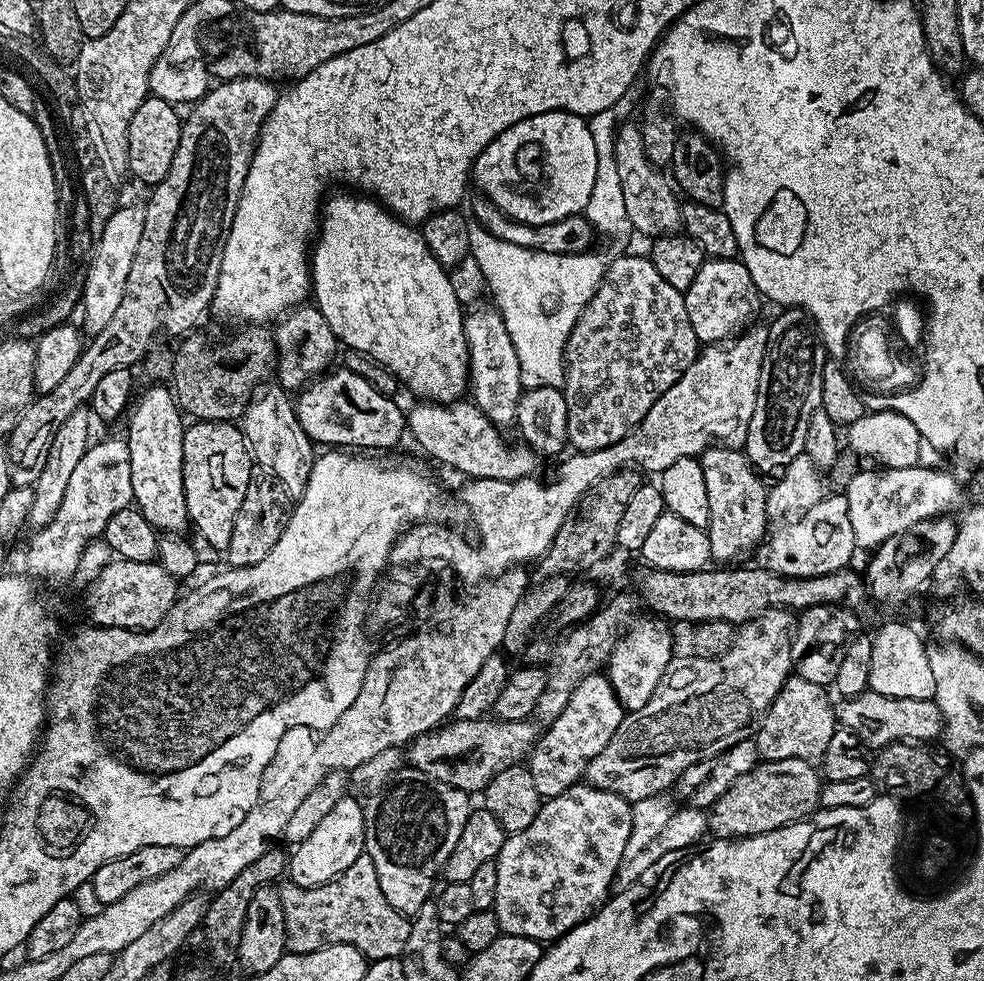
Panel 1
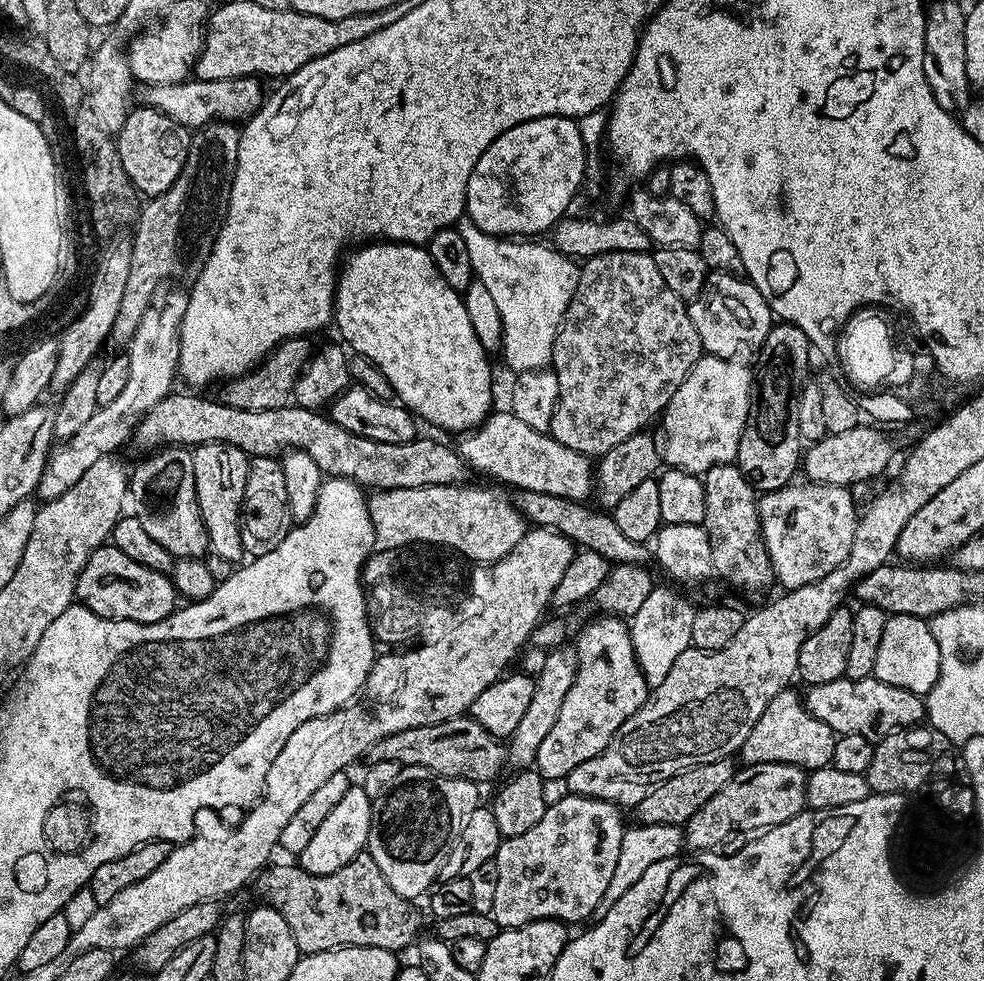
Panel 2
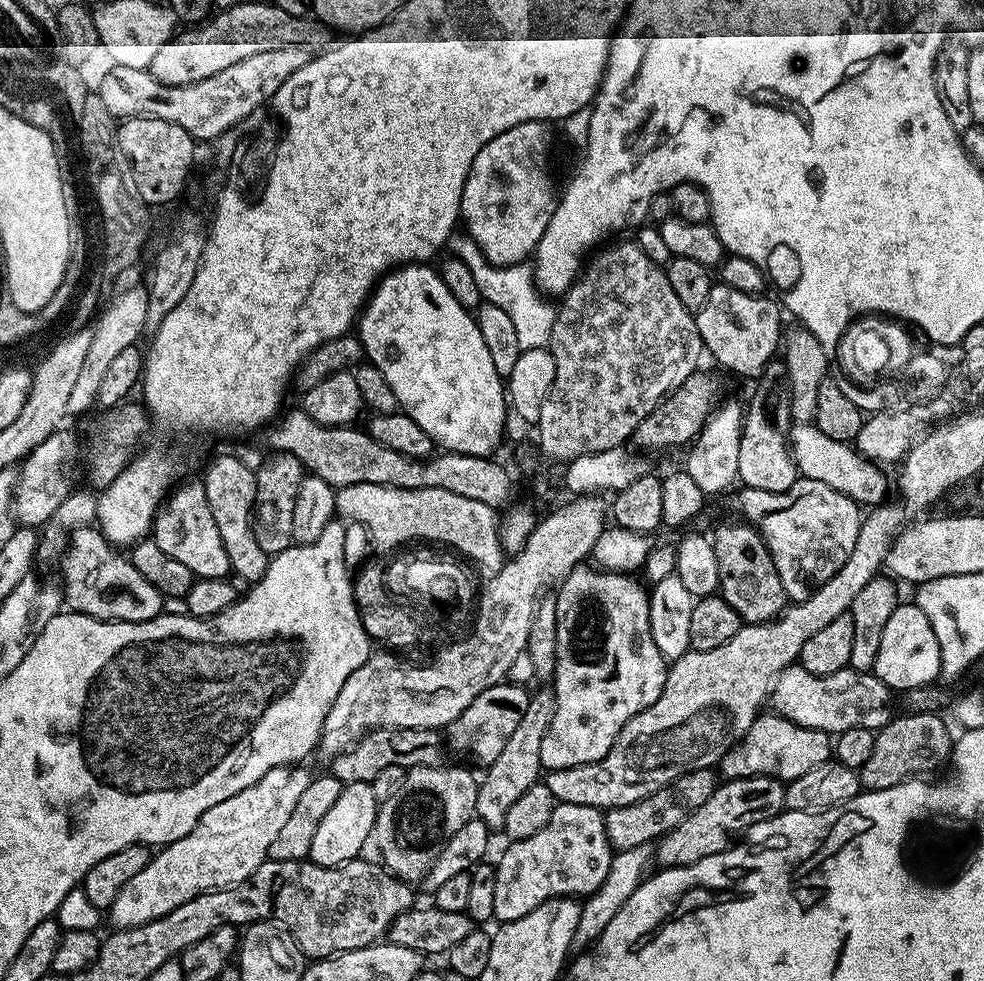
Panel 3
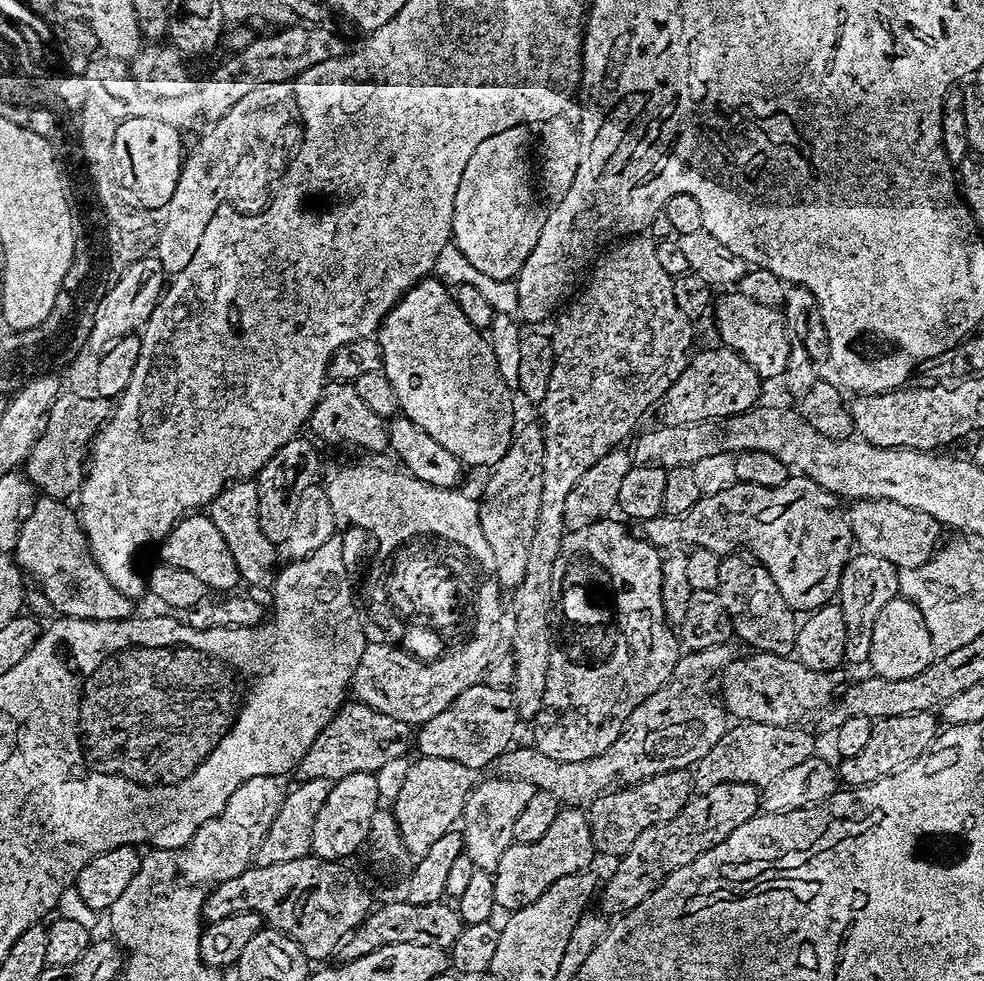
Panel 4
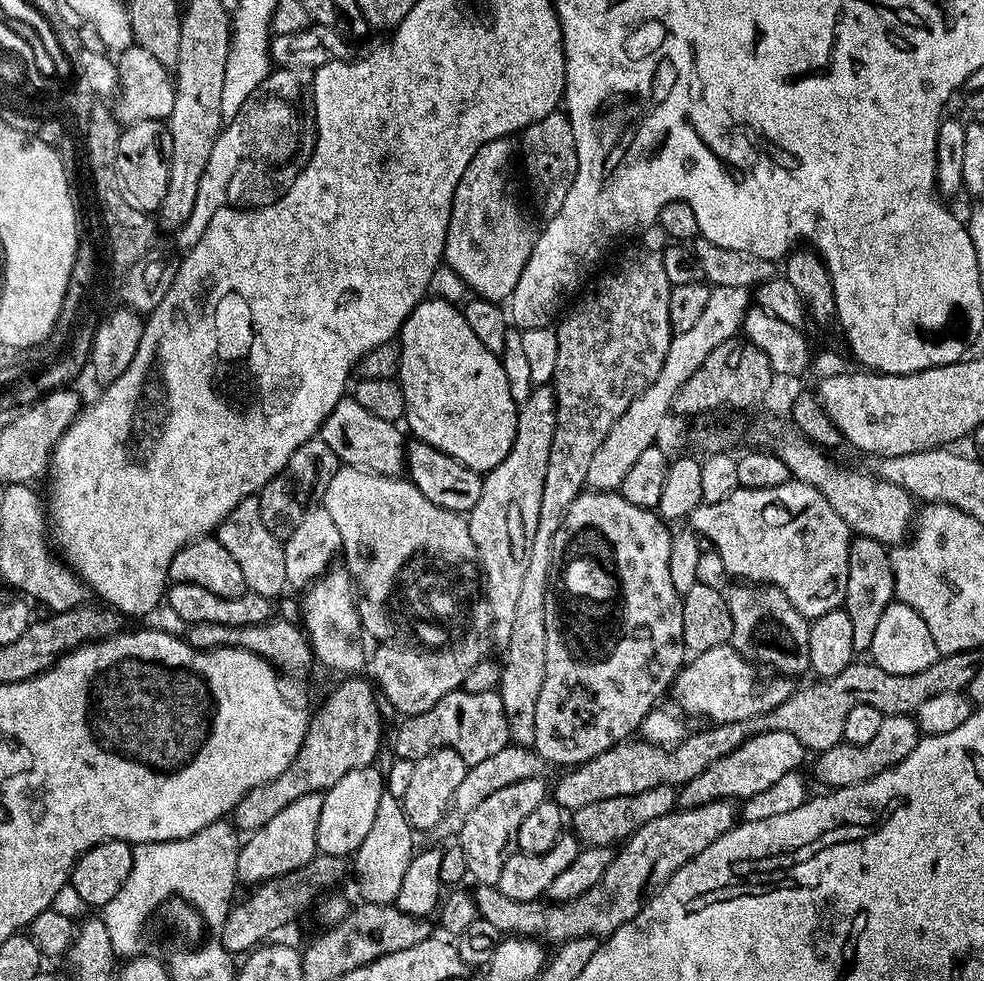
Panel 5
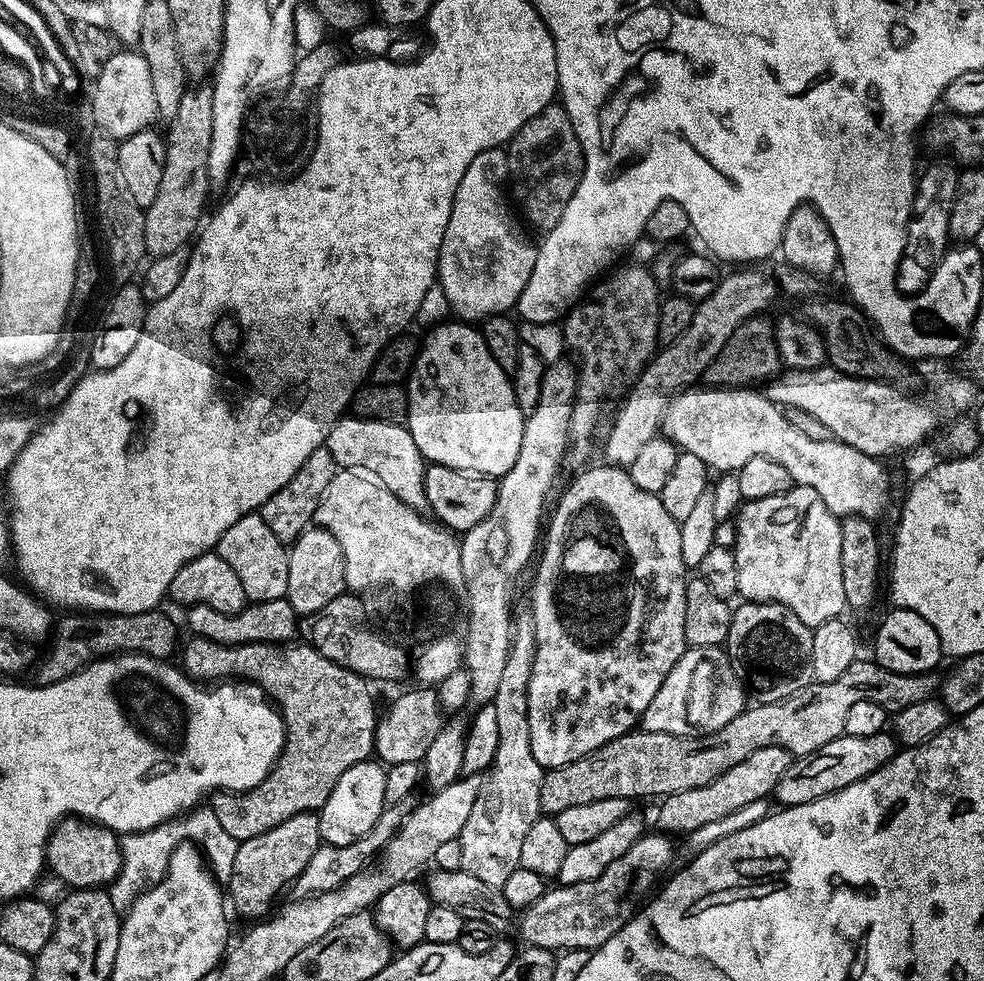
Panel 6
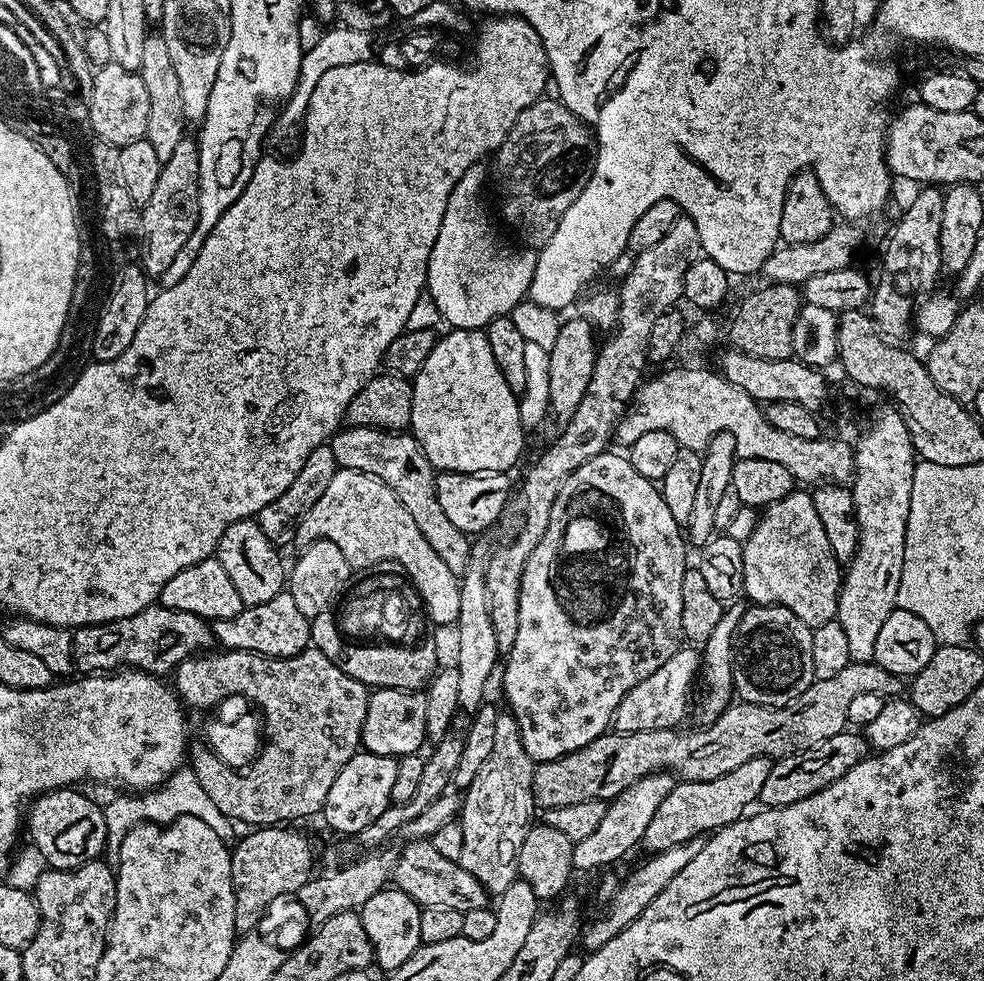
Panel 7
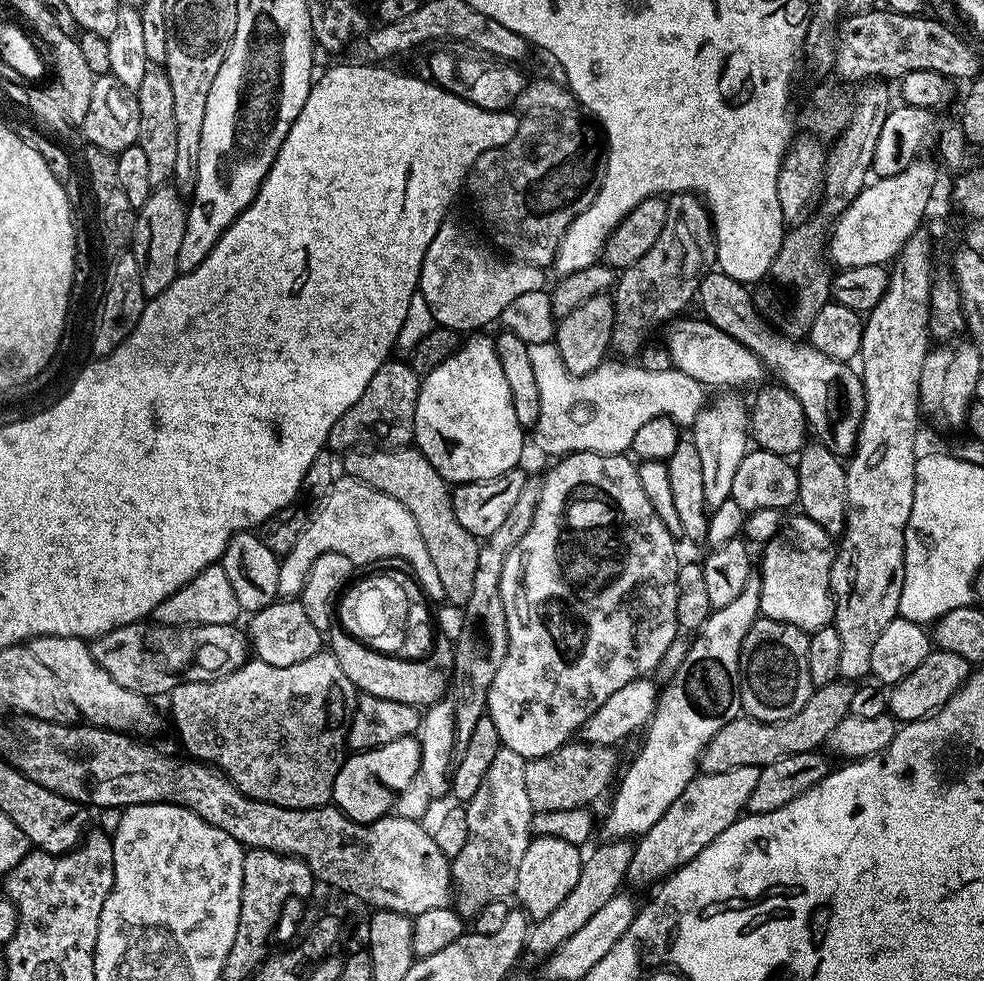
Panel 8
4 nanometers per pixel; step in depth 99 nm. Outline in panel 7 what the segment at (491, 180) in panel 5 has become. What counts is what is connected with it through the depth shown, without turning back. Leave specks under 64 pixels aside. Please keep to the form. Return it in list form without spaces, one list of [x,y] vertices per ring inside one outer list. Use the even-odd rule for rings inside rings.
[[[483,163],[470,166],[462,178],[458,178],[458,186],[450,194],[450,202],[446,202],[446,214],[442,214],[440,236],[434,242],[434,250],[430,250],[428,263],[427,295],[432,297],[434,306],[438,306],[440,318],[449,329],[479,328],[487,329],[488,323],[499,316],[507,316],[514,306],[527,297],[534,270],[536,269],[537,253],[531,247],[515,248],[507,244],[496,233],[496,224],[488,213],[488,200],[480,196],[484,187],[490,184],[490,172],[484,169]]]

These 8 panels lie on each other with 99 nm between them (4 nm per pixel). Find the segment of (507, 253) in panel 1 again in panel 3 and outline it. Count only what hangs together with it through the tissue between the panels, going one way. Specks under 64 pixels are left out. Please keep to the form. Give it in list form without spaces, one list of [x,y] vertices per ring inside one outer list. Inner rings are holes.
[[[464,230],[452,232],[446,248],[451,255],[462,258],[462,262],[466,262],[470,274],[474,274],[474,282],[478,282],[481,297],[487,303],[502,306],[502,310],[506,310],[508,317],[514,321],[514,330],[518,334],[518,346],[521,350],[549,347],[556,321],[557,305],[537,288],[531,263],[492,264],[482,254],[478,242],[474,242],[474,238]]]

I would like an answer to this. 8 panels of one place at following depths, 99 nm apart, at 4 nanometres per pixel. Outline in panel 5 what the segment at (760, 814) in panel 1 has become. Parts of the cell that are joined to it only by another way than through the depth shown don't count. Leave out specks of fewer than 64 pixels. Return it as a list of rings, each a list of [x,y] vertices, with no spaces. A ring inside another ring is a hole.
[[[715,800],[697,808],[680,808],[670,814],[662,814],[662,818],[646,822],[642,830],[625,840],[613,855],[610,866],[606,866],[606,874],[602,874],[602,878],[598,878],[598,882],[578,898],[544,903],[540,900],[515,900],[506,898],[506,894],[493,885],[481,884],[475,889],[476,896],[474,892],[476,911],[483,920],[498,926],[501,934],[508,938],[539,938],[549,945],[552,943],[552,946],[587,936],[607,938],[633,920],[650,894],[655,894],[677,870],[686,866],[686,862],[702,854],[710,842],[722,838],[722,834],[730,831],[737,820],[738,808],[731,800]]]

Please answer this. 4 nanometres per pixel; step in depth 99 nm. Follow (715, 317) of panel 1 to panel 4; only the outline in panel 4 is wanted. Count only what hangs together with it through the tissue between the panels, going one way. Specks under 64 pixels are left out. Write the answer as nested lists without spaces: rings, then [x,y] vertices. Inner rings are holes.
[[[739,290],[725,291],[724,297],[714,304],[716,312],[716,332],[720,335],[719,343],[725,348],[734,350],[760,376],[761,381],[768,382],[783,377],[786,366],[790,362],[790,342],[787,340],[786,322],[780,308],[762,306],[746,298]]]

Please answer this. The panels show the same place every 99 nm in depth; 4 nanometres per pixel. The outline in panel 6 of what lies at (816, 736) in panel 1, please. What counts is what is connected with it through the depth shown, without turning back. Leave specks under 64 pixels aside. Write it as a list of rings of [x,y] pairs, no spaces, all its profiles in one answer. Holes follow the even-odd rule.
[[[766,746],[754,750],[750,758],[738,762],[738,766],[730,766],[726,774],[714,778],[706,786],[694,786],[694,790],[682,790],[659,801],[660,809],[656,812],[655,827],[665,834],[687,834],[698,830],[698,826],[706,826],[706,822],[714,822],[718,818],[726,818],[726,814],[734,814],[742,806],[758,800],[768,800],[775,793],[778,778],[786,774],[786,766],[790,754],[785,748]]]

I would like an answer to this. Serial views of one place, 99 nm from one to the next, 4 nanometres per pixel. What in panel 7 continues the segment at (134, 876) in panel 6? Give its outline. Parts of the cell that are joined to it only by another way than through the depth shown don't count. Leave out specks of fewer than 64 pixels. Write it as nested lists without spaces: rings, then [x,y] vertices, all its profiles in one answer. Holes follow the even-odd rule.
[[[191,766],[177,768],[164,785],[147,794],[128,794],[125,800],[112,800],[109,804],[105,803],[103,809],[109,837],[116,842],[123,840],[124,835],[141,822],[155,822],[163,826],[172,823],[180,816],[202,818],[202,822],[209,824],[218,834],[218,838],[226,842],[231,841],[232,828],[234,828],[233,821],[229,820],[226,814],[222,814],[222,810],[214,806],[210,794],[202,790],[202,782],[198,782]]]

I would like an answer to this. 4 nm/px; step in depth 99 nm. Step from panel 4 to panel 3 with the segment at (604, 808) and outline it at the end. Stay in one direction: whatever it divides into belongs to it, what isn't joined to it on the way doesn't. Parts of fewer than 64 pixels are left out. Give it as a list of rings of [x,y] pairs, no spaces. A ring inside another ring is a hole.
[[[696,768],[693,772],[683,772],[665,788],[654,790],[654,794],[638,802],[630,802],[630,806],[607,809],[604,812],[606,836],[616,852],[634,850],[634,846],[659,841],[661,836],[674,830],[678,822],[682,822],[691,812],[698,810],[698,806],[702,806],[702,802],[706,802],[706,798],[714,794],[716,787],[718,787],[718,776],[712,768]]]

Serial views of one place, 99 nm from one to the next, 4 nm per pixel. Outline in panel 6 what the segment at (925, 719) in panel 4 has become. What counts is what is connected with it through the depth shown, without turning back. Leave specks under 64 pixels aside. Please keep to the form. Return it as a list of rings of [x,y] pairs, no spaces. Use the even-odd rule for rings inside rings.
[[[888,730],[863,738],[839,736],[834,738],[834,742],[826,742],[826,746],[822,746],[817,752],[789,759],[786,774],[778,778],[774,800],[777,800],[777,805],[785,808],[798,806],[802,802],[814,802],[814,798],[822,798],[866,778],[874,770],[888,764],[897,751],[898,741]]]

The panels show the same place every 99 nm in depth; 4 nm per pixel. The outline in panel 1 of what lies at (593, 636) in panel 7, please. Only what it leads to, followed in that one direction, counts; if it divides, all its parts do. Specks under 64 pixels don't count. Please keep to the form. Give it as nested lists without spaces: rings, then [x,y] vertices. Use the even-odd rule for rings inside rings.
[[[604,674],[587,676],[570,694],[566,710],[562,710],[562,714],[558,714],[558,718],[554,718],[554,722],[543,729],[532,750],[530,767],[540,797],[557,796],[581,783],[590,762],[598,758],[606,742],[614,738],[614,730],[618,730],[625,715],[626,709],[621,706],[609,677]]]

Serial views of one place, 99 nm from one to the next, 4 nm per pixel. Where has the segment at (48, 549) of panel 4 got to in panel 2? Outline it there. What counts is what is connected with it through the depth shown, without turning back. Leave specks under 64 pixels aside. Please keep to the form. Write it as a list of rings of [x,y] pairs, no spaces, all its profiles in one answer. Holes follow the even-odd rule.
[[[110,542],[92,552],[76,583],[77,601],[102,618],[153,624],[166,618],[178,607],[176,588],[163,572],[155,572],[134,558],[126,558]]]

